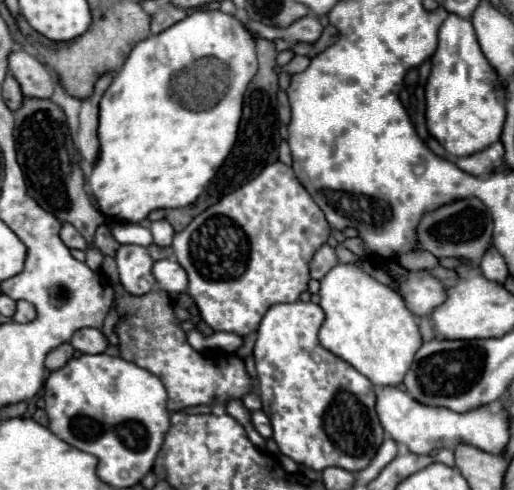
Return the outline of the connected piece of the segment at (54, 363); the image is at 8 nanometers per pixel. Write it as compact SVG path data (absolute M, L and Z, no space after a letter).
M68 342L60 344L58 348L54 348L54 350L48 352L48 356L46 356L46 368L48 370L56 370L58 366L64 366L72 356L74 356L72 344L68 344Z

